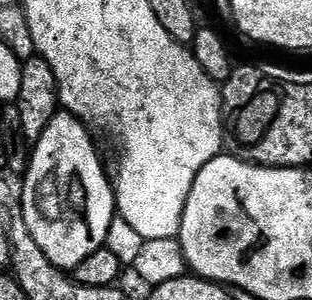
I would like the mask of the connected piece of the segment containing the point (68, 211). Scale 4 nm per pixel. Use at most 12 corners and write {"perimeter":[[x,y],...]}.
{"perimeter":[[58,112],[19,186],[51,264],[76,271],[117,211],[90,127]]}

